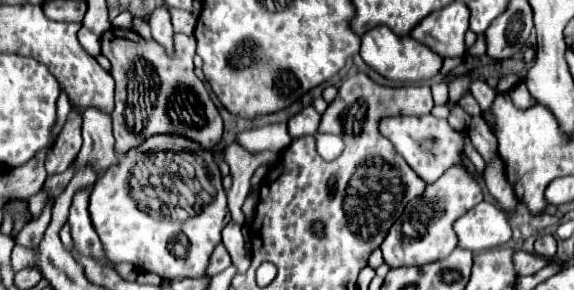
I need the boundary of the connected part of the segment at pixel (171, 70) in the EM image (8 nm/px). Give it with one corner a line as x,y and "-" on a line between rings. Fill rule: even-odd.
110,28
102,34
102,54
110,60
110,76
116,82
114,110
110,116
118,156
136,146
136,142
144,142
148,134
184,134
208,148
220,142
222,118
204,84
194,74
194,36
174,34
174,52
168,54
164,46
144,40
134,30

